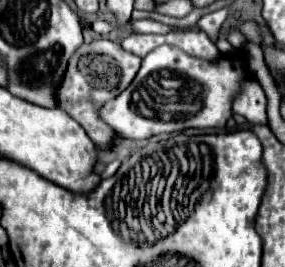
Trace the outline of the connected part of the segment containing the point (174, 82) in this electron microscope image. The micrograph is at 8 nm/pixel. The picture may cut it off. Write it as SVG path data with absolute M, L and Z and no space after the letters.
M159 46L143 58L141 70L133 78L133 82L117 98L105 102L99 108L99 118L107 126L111 126L117 134L131 140L143 140L163 132L181 132L185 128L215 128L215 126L223 128L227 118L231 116L231 100L239 90L239 80L245 76L247 76L247 62L243 52L233 56L233 62L229 56L223 56L217 62L207 62L191 58L173 46Z

